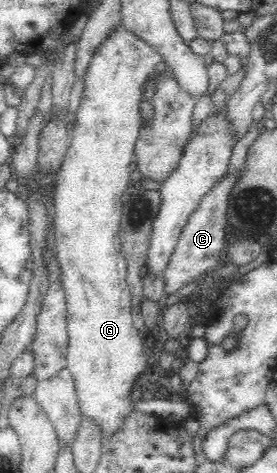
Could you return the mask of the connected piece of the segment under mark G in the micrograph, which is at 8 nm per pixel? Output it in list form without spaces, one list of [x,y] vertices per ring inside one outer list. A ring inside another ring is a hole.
[[[123,20],[109,30],[107,37],[100,43],[99,47],[96,48],[95,53],[91,55],[91,60],[87,66],[85,75],[85,81],[83,81],[83,95],[81,95],[80,106],[76,113],[75,123],[73,124],[72,131],[70,133],[70,142],[62,155],[60,167],[58,169],[57,177],[55,177],[55,185],[53,188],[54,197],[54,210],[55,224],[54,224],[54,237],[57,250],[57,259],[60,269],[61,285],[64,290],[64,296],[66,297],[66,311],[67,311],[67,322],[68,322],[68,354],[67,354],[67,368],[71,370],[74,378],[74,387],[76,388],[76,400],[81,413],[89,414],[93,416],[101,428],[103,428],[103,434],[107,439],[113,432],[120,428],[120,421],[123,415],[133,408],[133,401],[131,400],[131,392],[134,387],[134,383],[142,375],[146,368],[149,368],[147,355],[145,355],[145,349],[143,348],[143,341],[139,337],[139,330],[135,328],[134,319],[132,315],[132,300],[131,293],[126,283],[126,276],[128,271],[128,264],[125,257],[122,255],[122,242],[120,239],[120,219],[122,215],[122,207],[124,200],[130,193],[130,188],[133,185],[129,179],[129,174],[134,165],[134,147],[140,129],[142,126],[142,99],[143,91],[147,86],[147,81],[150,79],[150,74],[154,70],[154,67],[161,61],[161,56],[157,54],[157,51],[147,43],[147,41],[139,38],[135,35],[125,24]]]

